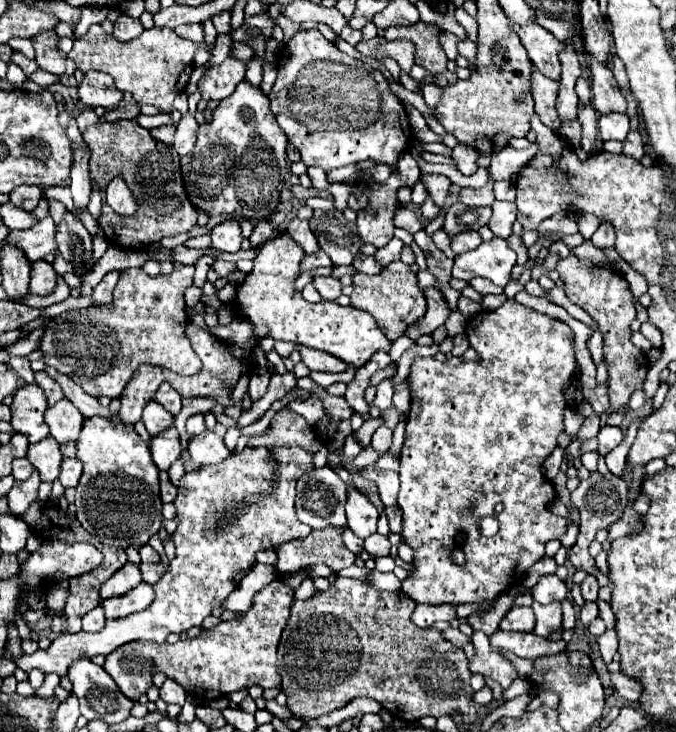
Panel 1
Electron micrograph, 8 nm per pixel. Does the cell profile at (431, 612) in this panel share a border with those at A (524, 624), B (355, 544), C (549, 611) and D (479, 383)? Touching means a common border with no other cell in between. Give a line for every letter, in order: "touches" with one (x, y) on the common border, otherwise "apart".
A: apart
B: apart
C: apart
D: touches (437, 603)

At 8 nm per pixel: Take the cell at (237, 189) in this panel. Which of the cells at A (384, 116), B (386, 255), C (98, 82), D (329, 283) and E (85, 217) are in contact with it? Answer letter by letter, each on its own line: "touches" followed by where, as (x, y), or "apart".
A: touches (276, 119)
B: apart
C: apart
D: apart
E: apart

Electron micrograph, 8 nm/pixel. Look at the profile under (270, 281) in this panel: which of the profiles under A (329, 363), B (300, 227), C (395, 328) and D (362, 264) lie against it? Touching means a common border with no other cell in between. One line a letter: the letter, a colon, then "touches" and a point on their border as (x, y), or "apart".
A: touches (325, 351)
B: touches (295, 241)
C: touches (374, 320)
D: apart

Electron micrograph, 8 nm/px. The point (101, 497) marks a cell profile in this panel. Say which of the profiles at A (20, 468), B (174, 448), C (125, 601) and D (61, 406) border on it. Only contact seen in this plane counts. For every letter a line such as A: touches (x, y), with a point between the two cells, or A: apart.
A: apart
B: touches (152, 458)
C: apart
D: touches (80, 429)

